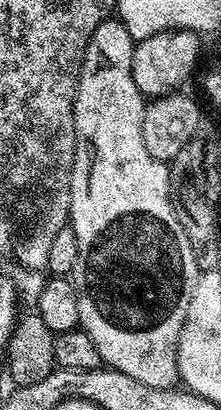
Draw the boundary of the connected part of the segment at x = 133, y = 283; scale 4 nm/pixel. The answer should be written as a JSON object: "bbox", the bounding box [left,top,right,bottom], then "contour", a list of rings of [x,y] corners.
{"bbox":[70,19,202,389],"contour":[[[119,19],[103,21],[94,31],[90,43],[84,52],[84,60],[80,63],[80,75],[76,83],[76,102],[74,103],[74,127],[76,128],[76,158],[72,168],[72,186],[70,199],[72,212],[70,228],[78,235],[78,263],[74,263],[70,280],[78,295],[79,328],[83,329],[90,339],[94,339],[94,347],[98,347],[101,362],[107,368],[122,371],[122,375],[130,375],[130,379],[138,379],[138,383],[146,383],[146,387],[170,389],[177,384],[180,372],[176,362],[176,348],[180,342],[180,332],[186,319],[186,311],[190,307],[190,295],[194,295],[194,287],[198,283],[202,266],[194,248],[194,242],[188,237],[180,216],[176,213],[174,194],[172,191],[172,174],[169,166],[163,161],[156,161],[146,151],[146,143],[142,139],[142,119],[146,98],[138,91],[132,78],[133,39]]]}

